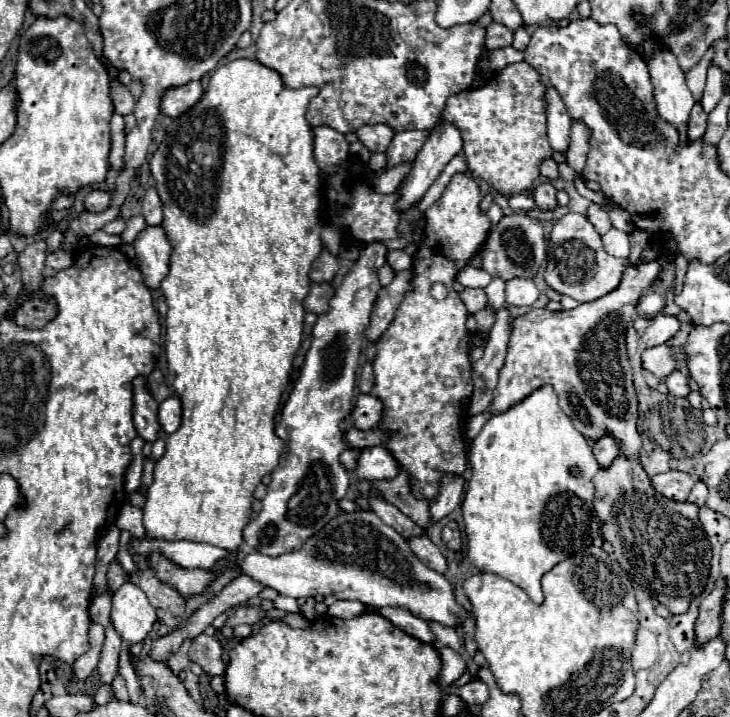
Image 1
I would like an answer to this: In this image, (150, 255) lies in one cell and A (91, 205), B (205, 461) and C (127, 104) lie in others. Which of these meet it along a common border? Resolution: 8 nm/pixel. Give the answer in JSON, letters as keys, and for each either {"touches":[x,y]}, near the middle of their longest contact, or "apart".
{"A":"apart","B":{"touches":[170,253]},"C":"apart"}

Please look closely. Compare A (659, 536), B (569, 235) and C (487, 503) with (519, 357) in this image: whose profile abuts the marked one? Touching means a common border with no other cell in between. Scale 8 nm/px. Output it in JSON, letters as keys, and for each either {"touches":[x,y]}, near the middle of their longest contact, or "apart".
{"A":{"touches":[628,458]},"B":{"touches":[609,290]},"C":{"touches":[558,404]}}

